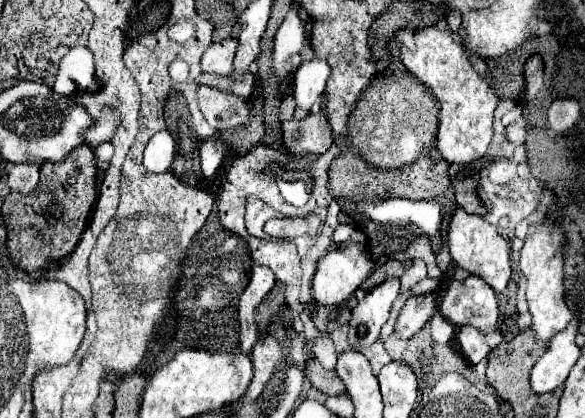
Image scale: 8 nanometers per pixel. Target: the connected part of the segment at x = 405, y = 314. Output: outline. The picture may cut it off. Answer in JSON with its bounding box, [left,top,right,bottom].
[396,294,438,338]

